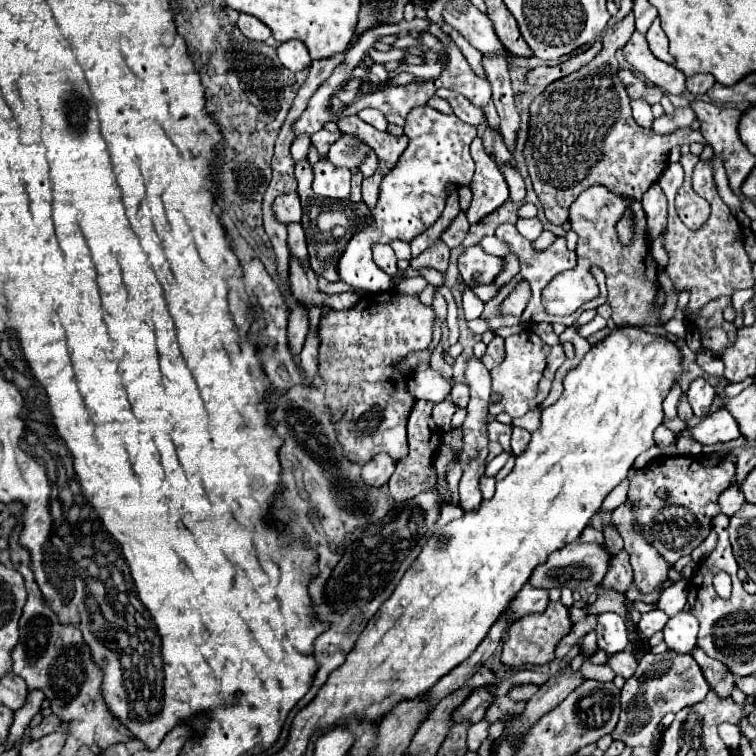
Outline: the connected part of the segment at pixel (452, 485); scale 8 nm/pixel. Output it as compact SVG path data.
M453 465L453 467L449 469L447 485L449 485L449 489L451 489L451 495L453 495L453 503L455 503L455 505L459 503L459 491L457 491L457 483L459 483L459 479L461 479L461 475L463 475L463 471L461 471L461 467L459 467L459 465Z

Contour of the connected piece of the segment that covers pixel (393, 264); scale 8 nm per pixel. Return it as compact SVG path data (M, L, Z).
M373 245L373 255L375 255L375 263L391 277L395 277L397 273L397 257L393 253L393 249L389 245Z

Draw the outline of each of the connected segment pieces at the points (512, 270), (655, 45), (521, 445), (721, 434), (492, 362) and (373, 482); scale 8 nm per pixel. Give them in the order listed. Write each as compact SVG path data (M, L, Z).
M512 253L507 255L504 258L504 269L503 271L496 277L493 285L496 286L503 286L505 283L508 283L511 281L511 279L517 275L520 271L520 263L517 259L516 255L513 255Z
M653 21L653 25L649 27L645 39L647 39L649 49L655 53L657 59L661 59L661 61L665 61L665 63L675 63L675 57L671 57L671 53L669 53L667 35L665 35L663 29L659 27L659 21Z
M513 427L513 435L511 435L511 449L513 449L513 453L519 455L527 447L529 439L531 439L529 431L525 431L521 427Z
M721 407L715 413L709 413L703 417L697 425L691 427L691 437L699 441L701 445L713 445L713 443L727 443L737 437L741 437L737 421L731 417L731 413Z
M499 335L493 337L493 341L487 345L487 353L481 357L481 361L485 363L487 369L493 369L495 365L499 365L503 361L505 349L503 349L503 339Z
M379 453L377 457L373 457L361 471L361 477L363 477L363 483L365 485L371 485L371 487L383 487L389 477L393 475L395 471L395 463L393 459L387 455L387 453Z

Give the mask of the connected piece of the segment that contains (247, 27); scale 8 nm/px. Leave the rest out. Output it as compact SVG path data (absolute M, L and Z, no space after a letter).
M241 13L239 19L237 19L237 27L251 41L267 41L271 37L271 29L265 23L257 21L253 15L243 15Z

